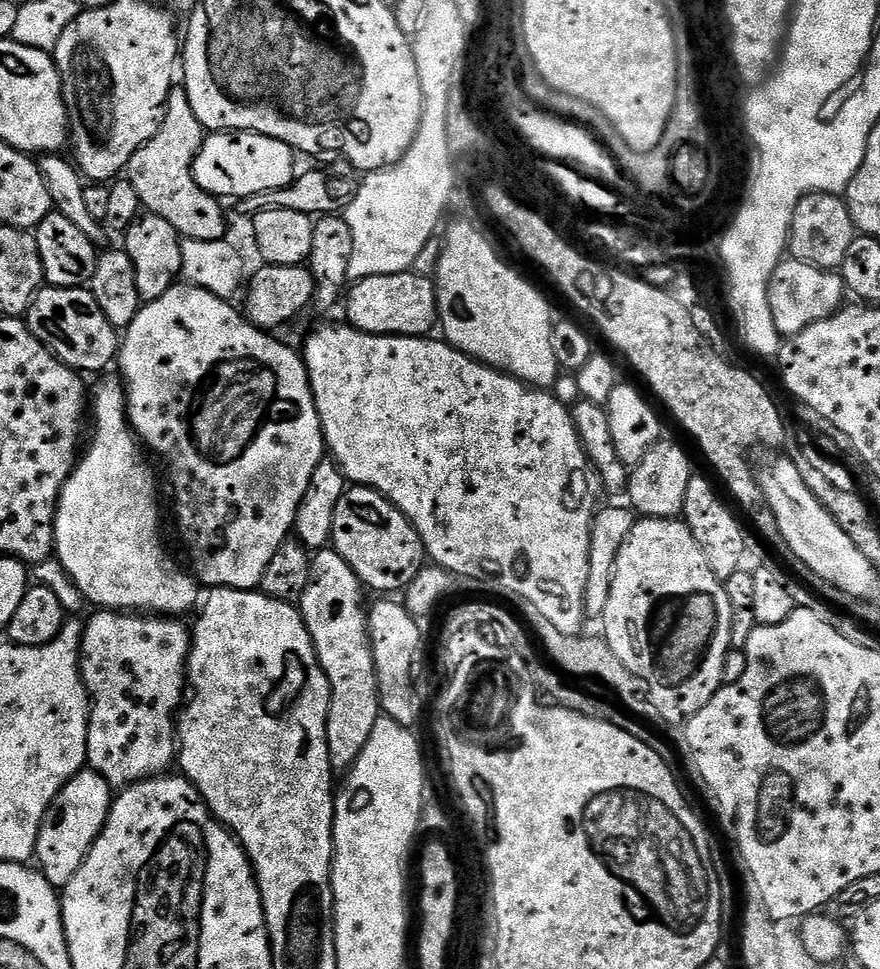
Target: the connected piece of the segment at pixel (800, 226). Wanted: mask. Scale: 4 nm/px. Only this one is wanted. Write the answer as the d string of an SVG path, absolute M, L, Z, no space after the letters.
M809 192L796 203L792 225L788 231L787 251L791 259L801 260L810 266L839 270L846 249L858 235L847 203L839 195L830 192Z

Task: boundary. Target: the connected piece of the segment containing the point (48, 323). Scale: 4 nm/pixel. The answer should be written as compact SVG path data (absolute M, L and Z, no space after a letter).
M41 287L27 310L26 323L30 334L49 348L52 355L81 374L103 373L107 369L104 367L117 359L122 343L117 328L109 322L106 314L102 314L102 306L98 306L94 294L87 287Z

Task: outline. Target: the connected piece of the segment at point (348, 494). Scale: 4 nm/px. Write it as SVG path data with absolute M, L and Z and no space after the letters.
M349 487L338 498L338 507L334 509L334 526L332 527L331 547L342 557L346 564L354 570L365 589L372 588L376 594L396 594L407 589L410 582L426 564L426 549L420 541L420 536L414 530L414 526L404 517L399 510L390 503L385 496L380 495L373 488Z

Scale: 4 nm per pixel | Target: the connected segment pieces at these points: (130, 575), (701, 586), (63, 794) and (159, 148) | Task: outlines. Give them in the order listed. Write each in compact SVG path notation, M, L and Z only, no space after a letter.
M116 374L108 375L101 375L97 379L101 380L90 388L92 441L89 444L87 441L76 468L68 475L60 492L60 503L56 506L54 556L60 559L65 574L76 583L77 590L90 603L96 604L92 606L97 609L180 618L183 612L192 607L195 609L201 603L202 588L195 575L184 573L164 549L164 540L160 537L160 496L156 493L156 476L144 461L142 445L128 423L128 395L124 392L123 379Z
M637 519L630 534L626 534L626 542L622 542L622 550L618 550L610 582L610 602L606 602L602 623L602 639L618 654L622 666L644 683L646 697L666 723L683 725L724 684L722 666L726 654L733 651L730 598L683 519Z
M91 770L79 772L74 778L70 778L70 782L66 782L66 786L62 786L42 818L34 857L39 871L43 872L53 888L63 890L70 878L78 874L90 846L94 846L100 831L106 826L113 799L114 790L106 782L106 778Z
M173 86L164 103L158 134L135 152L126 169L126 178L138 190L141 205L151 215L166 218L184 240L222 240L226 236L221 201L202 190L192 173L192 163L204 144L205 135L206 129L194 118L194 110L190 110L186 90Z

